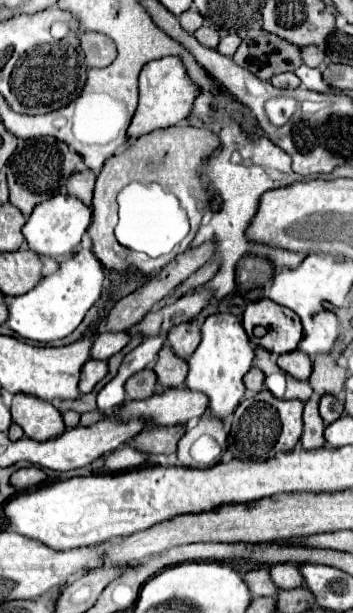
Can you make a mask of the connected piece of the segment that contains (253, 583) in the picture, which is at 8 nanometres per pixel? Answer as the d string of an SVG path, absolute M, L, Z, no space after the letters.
M266 567L262 569L252 569L244 575L244 581L248 583L250 591L254 597L266 597L266 595L276 595L278 587L272 583L270 573Z

